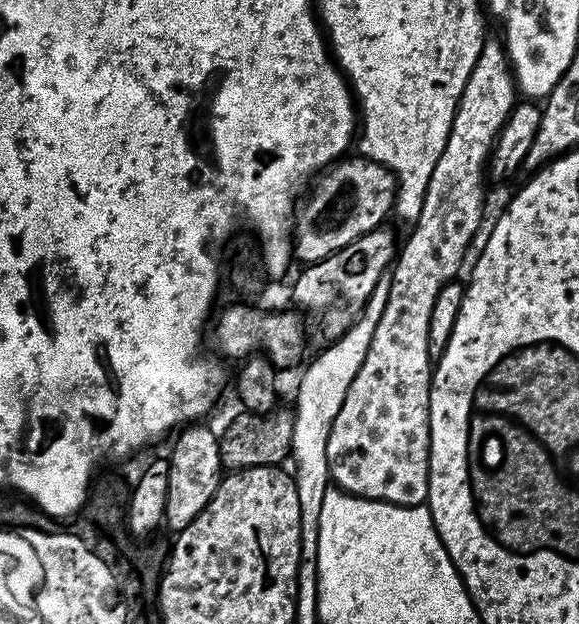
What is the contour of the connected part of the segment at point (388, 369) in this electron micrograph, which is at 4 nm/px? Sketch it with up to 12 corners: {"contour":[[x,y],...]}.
{"contour":[[504,48],[463,87],[325,444],[332,484],[429,499],[431,307],[515,108]]}

